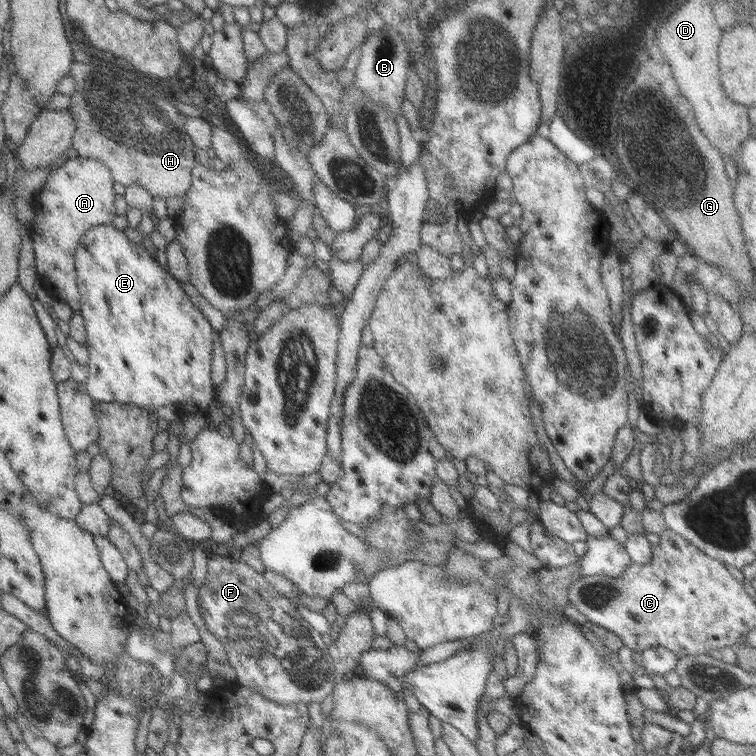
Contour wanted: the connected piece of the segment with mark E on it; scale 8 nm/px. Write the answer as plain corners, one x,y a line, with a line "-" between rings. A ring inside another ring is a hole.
99,225
86,230
80,238
79,244
74,252
74,270
76,273
76,287
79,293
79,310
84,324
84,333
86,350
89,361
86,364
87,376
82,385
84,386
87,396
94,402
107,402
129,404
149,412
161,408
161,406
179,406
185,415
202,413
205,414
209,404
216,400
215,389
209,378
209,366
211,358
211,343
214,329
203,318
199,309
188,299
185,291
177,284
168,272
163,270
156,263
142,243
133,243
123,231
119,231
113,225

